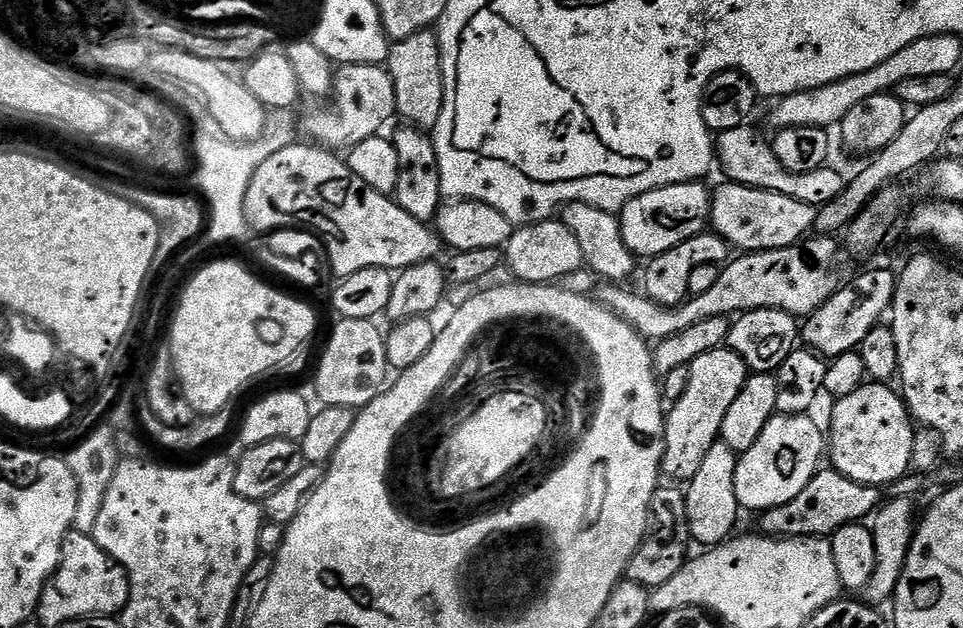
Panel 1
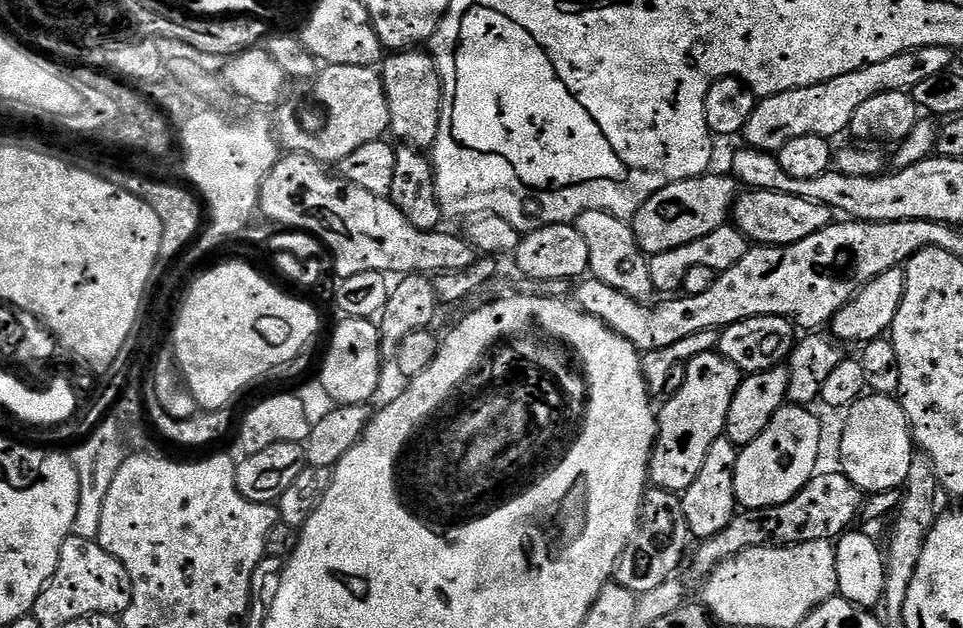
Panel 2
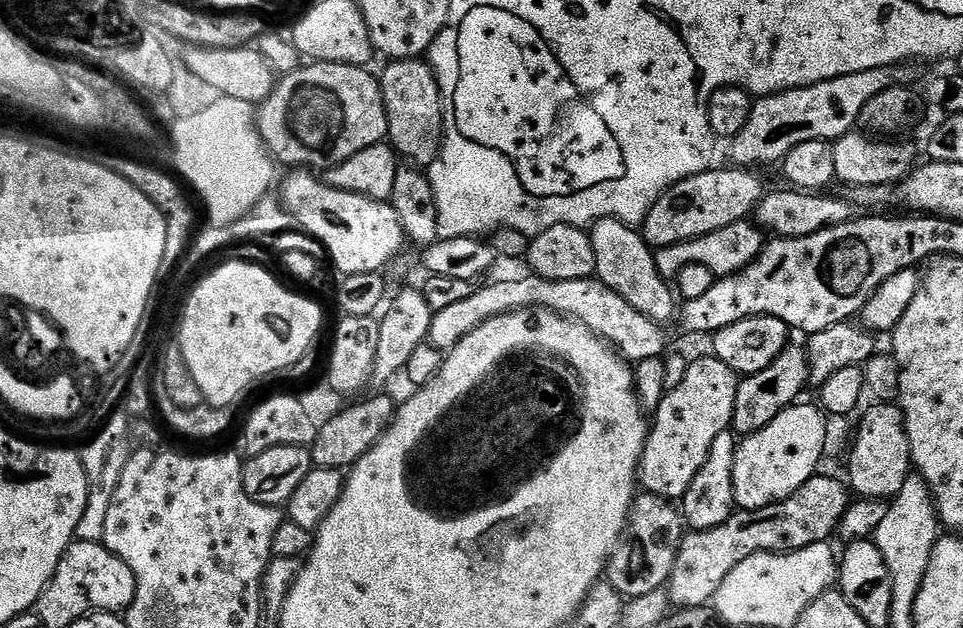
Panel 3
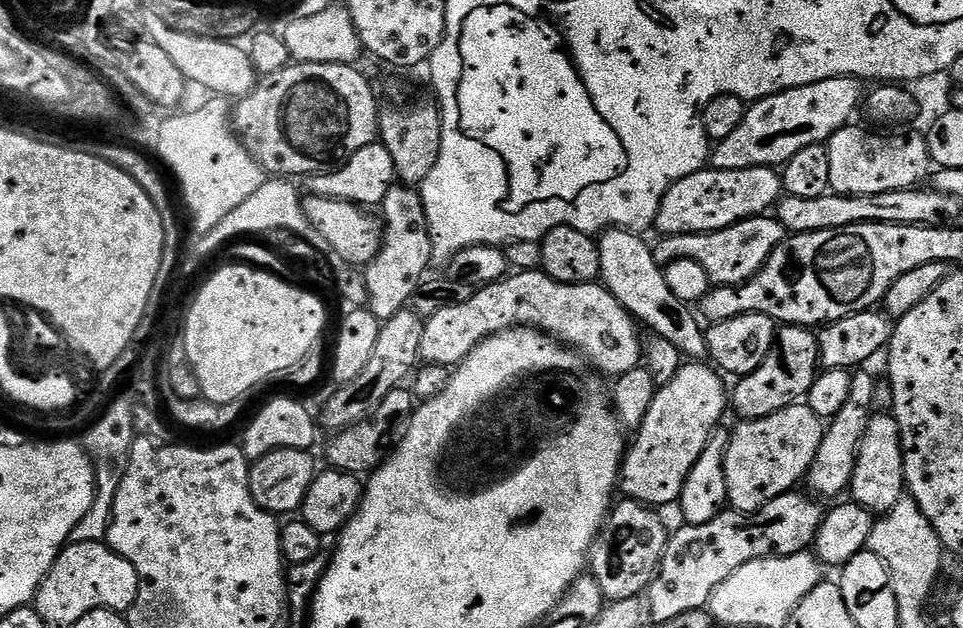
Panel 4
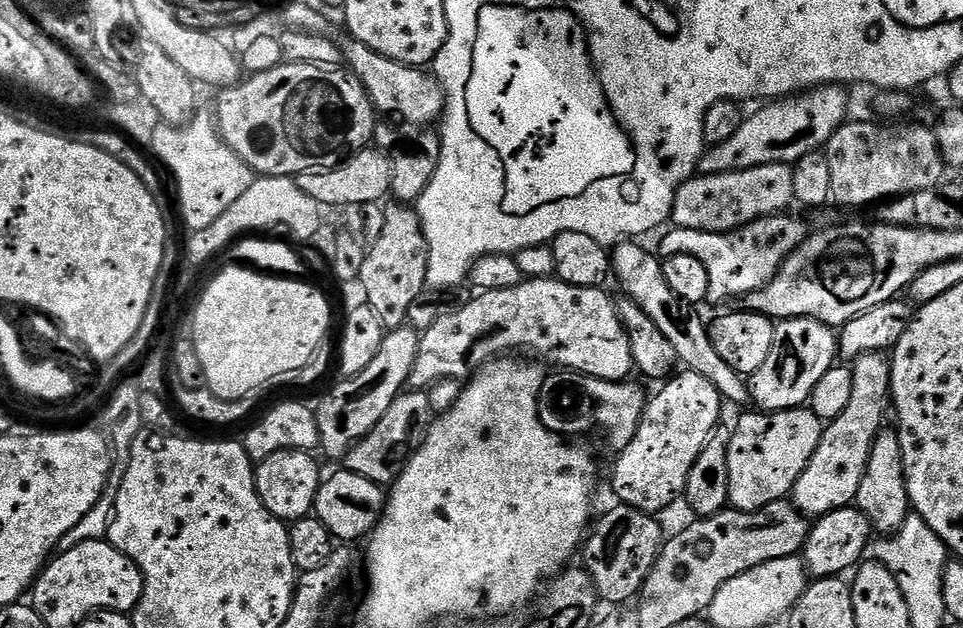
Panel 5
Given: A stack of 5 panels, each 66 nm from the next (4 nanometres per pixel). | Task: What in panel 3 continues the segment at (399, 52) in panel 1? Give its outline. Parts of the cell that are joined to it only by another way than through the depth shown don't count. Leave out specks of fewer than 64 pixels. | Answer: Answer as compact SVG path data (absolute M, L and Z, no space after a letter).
M424 58L394 60L385 65L384 73L379 73L378 79L384 95L391 143L403 159L404 156L408 159L405 161L420 166L431 165L440 154L440 139L444 130L444 105L440 99L436 73Z

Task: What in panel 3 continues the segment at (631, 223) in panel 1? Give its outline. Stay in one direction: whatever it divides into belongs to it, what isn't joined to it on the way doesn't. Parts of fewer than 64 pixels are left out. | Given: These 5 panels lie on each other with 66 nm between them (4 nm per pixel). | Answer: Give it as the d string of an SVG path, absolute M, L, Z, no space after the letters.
M744 166L727 167L717 167L686 178L661 194L658 202L654 202L646 214L642 225L642 235L649 248L655 250L702 238L714 230L737 224L739 220L748 220L755 213L766 195L766 188L760 185L759 178L752 173L755 171Z

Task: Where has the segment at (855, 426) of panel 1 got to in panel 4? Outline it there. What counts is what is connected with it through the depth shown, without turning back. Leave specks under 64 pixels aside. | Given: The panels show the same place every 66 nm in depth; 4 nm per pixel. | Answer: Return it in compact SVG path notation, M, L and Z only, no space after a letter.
M876 414L866 426L866 434L860 443L858 458L850 485L850 496L853 501L868 508L873 514L889 512L906 494L904 482L904 447L900 445L900 427L895 415Z

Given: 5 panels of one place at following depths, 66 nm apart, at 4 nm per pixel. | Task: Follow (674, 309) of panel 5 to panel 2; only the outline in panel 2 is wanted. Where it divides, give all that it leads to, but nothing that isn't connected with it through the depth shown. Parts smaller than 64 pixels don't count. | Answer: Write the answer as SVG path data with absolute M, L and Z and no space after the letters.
M586 210L574 223L586 242L586 250L590 250L588 272L591 279L606 282L606 286L614 286L614 290L622 290L622 294L635 300L648 302L653 299L648 256L638 246L629 221L602 210Z

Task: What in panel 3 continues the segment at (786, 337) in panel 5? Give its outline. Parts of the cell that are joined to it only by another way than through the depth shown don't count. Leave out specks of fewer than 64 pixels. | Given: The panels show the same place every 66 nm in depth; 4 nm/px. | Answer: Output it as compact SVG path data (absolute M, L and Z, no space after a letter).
M789 346L762 370L753 376L745 376L738 386L738 398L734 398L734 418L732 419L731 431L735 432L737 437L743 438L762 430L782 410L792 407L801 399L804 388L808 383L808 353L803 347L795 348Z

